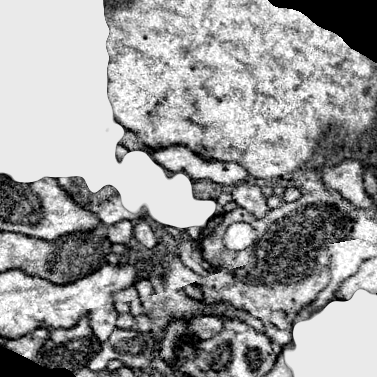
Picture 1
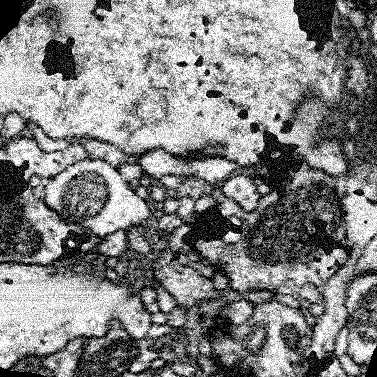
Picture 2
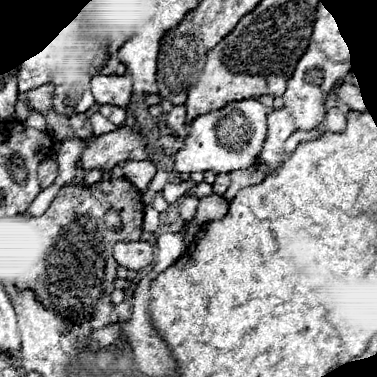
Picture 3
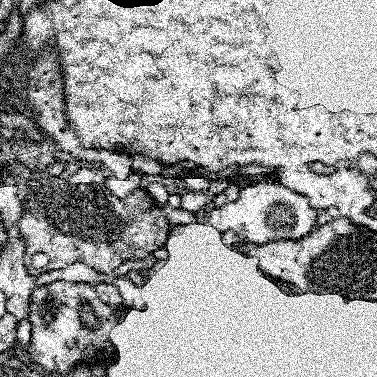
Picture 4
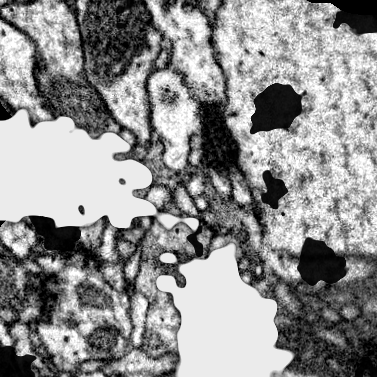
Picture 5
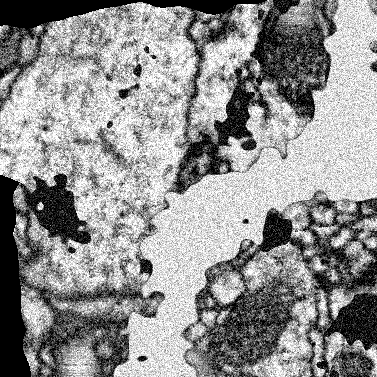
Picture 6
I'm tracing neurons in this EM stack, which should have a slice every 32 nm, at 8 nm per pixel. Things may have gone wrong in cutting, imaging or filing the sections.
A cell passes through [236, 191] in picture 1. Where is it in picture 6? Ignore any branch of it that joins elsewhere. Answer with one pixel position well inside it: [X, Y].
[229, 285]

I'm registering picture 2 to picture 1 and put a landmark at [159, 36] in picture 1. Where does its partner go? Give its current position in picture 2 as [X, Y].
[121, 45]

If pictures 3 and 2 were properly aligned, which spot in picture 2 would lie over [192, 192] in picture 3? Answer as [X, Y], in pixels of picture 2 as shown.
[158, 188]

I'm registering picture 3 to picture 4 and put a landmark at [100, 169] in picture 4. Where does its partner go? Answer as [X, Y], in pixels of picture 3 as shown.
[151, 259]

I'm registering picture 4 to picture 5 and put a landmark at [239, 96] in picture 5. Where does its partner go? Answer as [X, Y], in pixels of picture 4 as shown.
[236, 153]

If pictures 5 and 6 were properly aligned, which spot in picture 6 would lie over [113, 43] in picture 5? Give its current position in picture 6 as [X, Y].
[297, 68]

